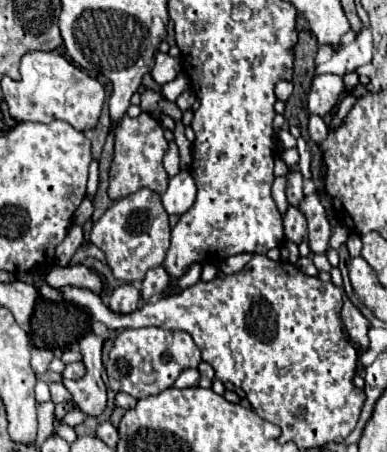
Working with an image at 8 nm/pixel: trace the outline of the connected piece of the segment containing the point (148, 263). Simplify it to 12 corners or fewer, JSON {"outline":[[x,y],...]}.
{"outline":[[140,189],[92,223],[90,241],[124,283],[162,265],[160,195]]}

